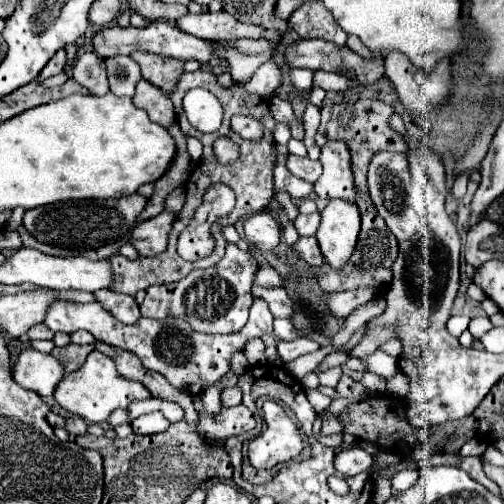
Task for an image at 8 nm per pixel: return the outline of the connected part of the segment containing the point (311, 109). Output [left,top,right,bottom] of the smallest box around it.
[304,104,320,134]

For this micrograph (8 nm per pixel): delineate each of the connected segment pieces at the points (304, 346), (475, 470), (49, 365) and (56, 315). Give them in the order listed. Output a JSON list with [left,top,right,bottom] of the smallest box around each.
[[278,336,322,364],[460,458,500,496],[12,348,66,398],[44,298,272,394]]

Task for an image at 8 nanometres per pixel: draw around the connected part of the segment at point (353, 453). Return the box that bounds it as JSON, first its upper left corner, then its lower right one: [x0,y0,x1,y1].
[334,448,374,476]

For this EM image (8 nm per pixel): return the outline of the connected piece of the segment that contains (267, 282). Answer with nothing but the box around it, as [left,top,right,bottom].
[254,268,286,288]

